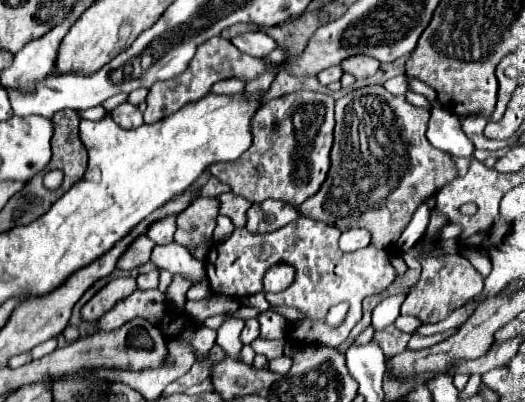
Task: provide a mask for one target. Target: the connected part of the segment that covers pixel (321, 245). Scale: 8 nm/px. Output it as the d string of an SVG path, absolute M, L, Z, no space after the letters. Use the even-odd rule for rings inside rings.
M299 218L275 232L269 234L251 234L247 228L239 228L231 234L231 238L219 242L215 246L215 262L213 248L205 260L209 288L215 294L225 294L233 298L245 298L263 292L263 276L265 272L279 264L287 262L295 268L295 280L291 286L277 294L265 294L271 304L287 304L299 308L309 314L309 322L297 322L295 334L299 342L313 344L323 342L327 346L339 346L347 340L351 328L361 320L361 302L365 296L381 294L393 280L395 268L389 262L389 250L373 250L373 246L361 248L357 252L341 252L337 246L339 230L325 222L317 222L311 218ZM339 302L349 302L351 310L347 312L345 322L339 328L329 328L319 322L329 308Z

